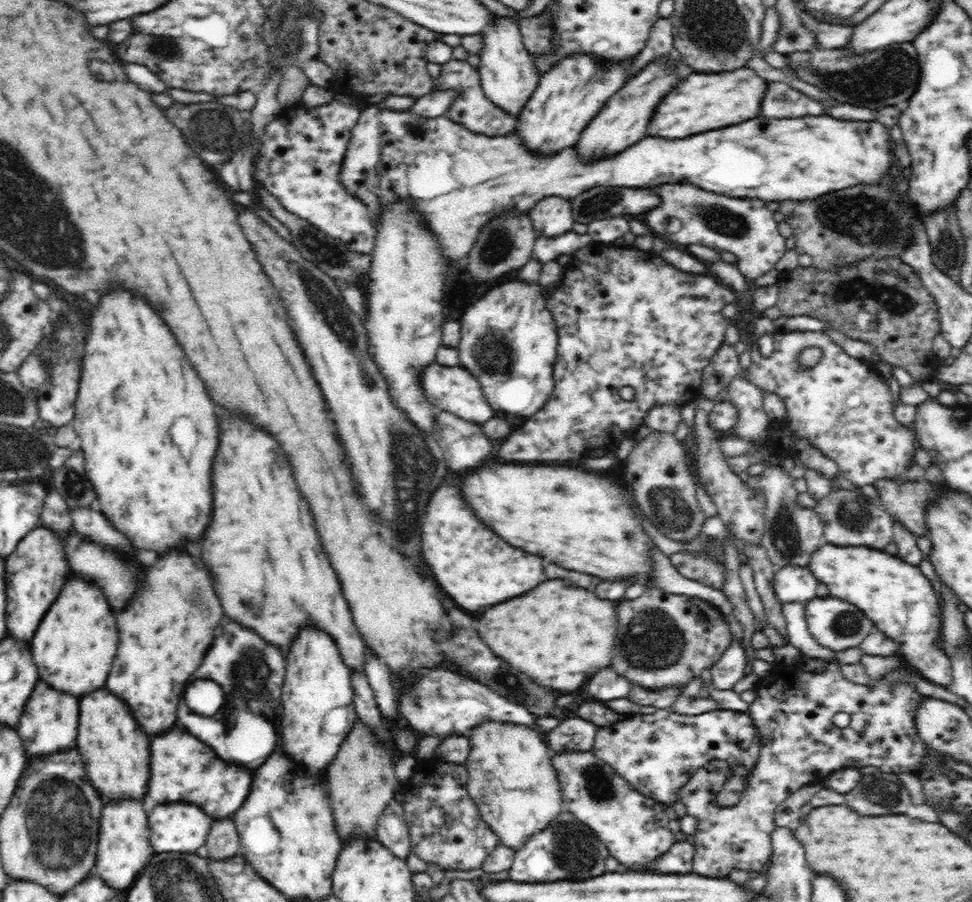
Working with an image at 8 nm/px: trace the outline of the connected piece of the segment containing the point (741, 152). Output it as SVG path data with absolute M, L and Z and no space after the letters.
M370 104L364 109L352 129L340 173L343 187L348 194L359 198L368 207L374 228L386 204L402 200L410 202L411 208L421 216L427 229L435 234L441 253L450 262L449 266L454 268L460 258L468 257L482 226L486 226L494 216L508 210L528 215L533 206L548 196L561 196L571 200L590 188L648 188L674 182L696 184L698 188L732 198L760 198L764 202L804 202L858 184L880 184L884 174L891 170L893 161L888 127L876 120L838 120L827 114L800 118L766 118L759 115L740 124L716 128L682 140L644 136L644 140L640 138L625 152L583 162L576 153L576 146L569 146L567 150L554 155L534 155L521 144L519 134L515 131L488 136L472 132L446 116L422 118L409 109L388 111L376 105Z

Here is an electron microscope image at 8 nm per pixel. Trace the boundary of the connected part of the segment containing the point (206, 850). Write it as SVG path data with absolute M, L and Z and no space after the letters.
M233 819L213 820L205 846L196 854L212 861L228 861L239 856L240 840Z

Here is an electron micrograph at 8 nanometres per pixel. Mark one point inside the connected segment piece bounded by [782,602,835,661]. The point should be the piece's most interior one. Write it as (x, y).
(796, 626)

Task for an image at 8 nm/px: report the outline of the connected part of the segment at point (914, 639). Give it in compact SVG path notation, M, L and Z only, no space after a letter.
M822 544L818 550L810 554L808 568L818 582L828 587L829 596L840 598L857 606L876 626L882 635L891 638L897 644L897 656L905 661L924 679L947 687L953 679L950 657L937 643L939 635L943 635L943 616L940 602L930 580L920 571L918 566L904 562L900 557L874 550L867 546L836 546Z

